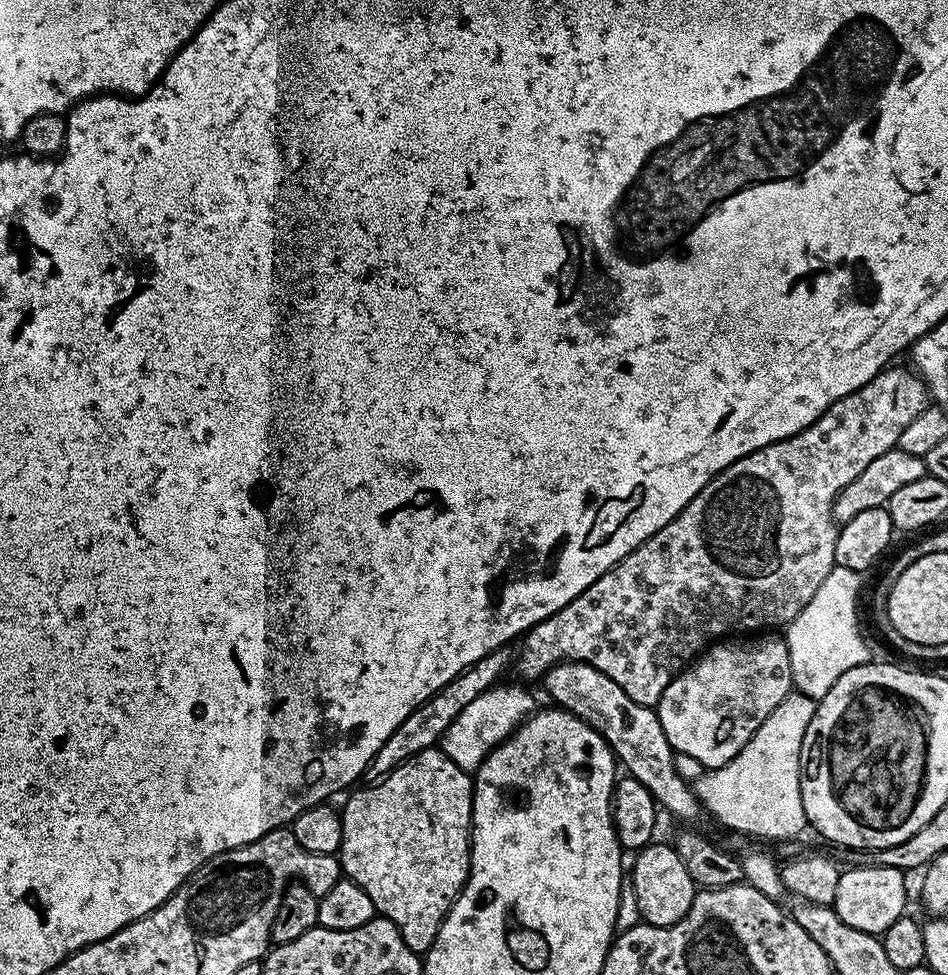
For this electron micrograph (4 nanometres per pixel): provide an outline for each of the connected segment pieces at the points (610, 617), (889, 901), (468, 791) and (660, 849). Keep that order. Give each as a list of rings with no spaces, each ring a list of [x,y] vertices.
[[[896,367],[885,368],[870,382],[866,382],[866,386],[862,386],[856,392],[846,394],[846,398],[834,402],[806,430],[794,434],[788,440],[779,440],[770,446],[759,448],[758,451],[743,456],[741,460],[734,462],[726,470],[722,470],[670,523],[662,526],[662,530],[658,530],[646,542],[642,542],[642,546],[638,546],[626,558],[622,558],[622,562],[616,565],[612,571],[602,574],[602,578],[598,578],[598,582],[594,582],[582,594],[578,594],[578,598],[570,601],[565,608],[528,629],[522,640],[524,652],[522,648],[518,656],[518,664],[524,667],[525,678],[523,677],[523,679],[539,681],[544,673],[551,670],[554,665],[562,663],[563,660],[581,660],[602,670],[610,678],[614,678],[614,682],[618,682],[618,686],[622,686],[622,690],[626,690],[626,694],[630,694],[630,698],[634,698],[634,702],[650,708],[660,703],[662,694],[666,690],[666,686],[670,686],[672,677],[679,676],[685,666],[691,665],[705,651],[706,645],[709,643],[708,636],[724,638],[727,637],[724,636],[727,632],[736,632],[740,627],[752,632],[755,628],[776,630],[779,624],[781,626],[791,624],[792,619],[808,605],[810,598],[814,598],[814,594],[818,594],[818,586],[822,586],[822,582],[826,582],[826,574],[830,574],[832,569],[837,567],[834,546],[836,545],[838,525],[836,519],[832,517],[832,507],[836,501],[836,495],[846,486],[850,486],[850,482],[854,482],[854,478],[858,478],[858,474],[862,474],[862,470],[866,470],[866,466],[870,466],[870,462],[874,462],[874,458],[897,447],[902,438],[902,430],[906,430],[906,426],[910,426],[910,422],[914,422],[914,418],[918,418],[918,414],[922,414],[922,410],[929,407],[930,397],[924,381],[915,371],[909,370],[907,367],[905,367],[906,369]]]
[[[890,866],[845,867],[838,878],[838,894],[834,894],[834,907],[838,918],[842,918],[842,922],[846,922],[846,926],[854,930],[883,934],[887,928],[894,926],[894,922],[898,922],[900,916],[905,915],[907,908],[904,907],[908,904],[908,884],[904,878],[906,876],[903,871]]]
[[[435,747],[422,750],[379,782],[364,787],[368,788],[357,787],[357,792],[342,807],[342,842],[338,859],[343,875],[366,890],[377,913],[398,926],[410,950],[426,954],[442,926],[444,915],[452,909],[468,880],[472,858],[473,777]]]
[[[653,842],[647,848],[639,849],[635,856],[636,865],[630,868],[630,882],[634,886],[641,921],[659,928],[674,926],[690,910],[698,886],[690,878],[686,866],[682,866],[682,858],[678,858],[671,843]]]

